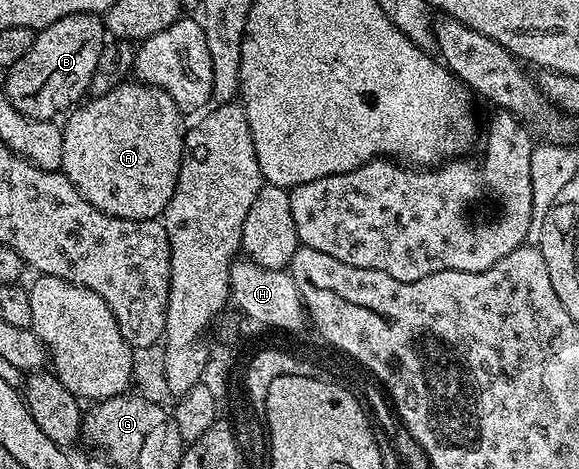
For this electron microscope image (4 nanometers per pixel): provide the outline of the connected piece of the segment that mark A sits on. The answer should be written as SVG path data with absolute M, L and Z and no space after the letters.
M130 83L117 84L108 90L108 94L87 99L65 117L61 171L73 182L74 189L83 200L106 215L119 216L125 220L153 220L165 212L178 181L184 139L184 113L164 90L154 88L151 84Z

